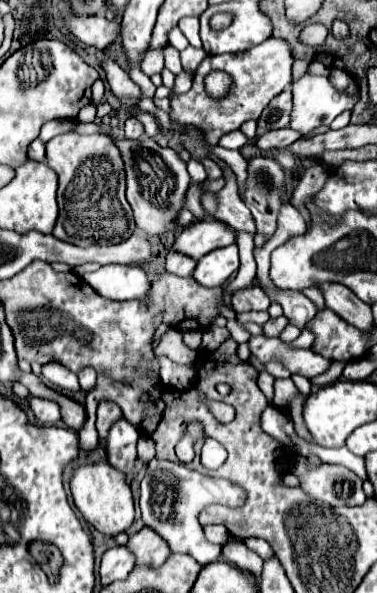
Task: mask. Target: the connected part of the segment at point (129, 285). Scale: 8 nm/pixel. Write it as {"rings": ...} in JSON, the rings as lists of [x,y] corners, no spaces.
{"rings":[[[107,264],[97,272],[89,272],[83,280],[109,300],[147,300],[151,284],[141,266]]]}

